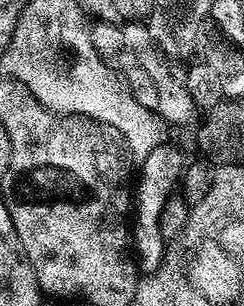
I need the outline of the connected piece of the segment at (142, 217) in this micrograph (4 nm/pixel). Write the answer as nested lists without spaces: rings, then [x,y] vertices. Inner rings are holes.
[[[171,142],[159,144],[139,161],[138,179],[134,184],[134,219],[130,224],[130,240],[141,273],[153,272],[164,261],[166,241],[160,229],[162,210],[168,197],[173,195],[175,188],[172,187],[181,183],[185,167],[186,159]]]

